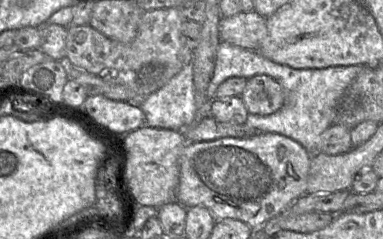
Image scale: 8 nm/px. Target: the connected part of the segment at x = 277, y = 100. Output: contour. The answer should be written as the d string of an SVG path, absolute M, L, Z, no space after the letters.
M267 75L247 79L240 95L249 114L267 116L280 110L285 101L281 85Z

